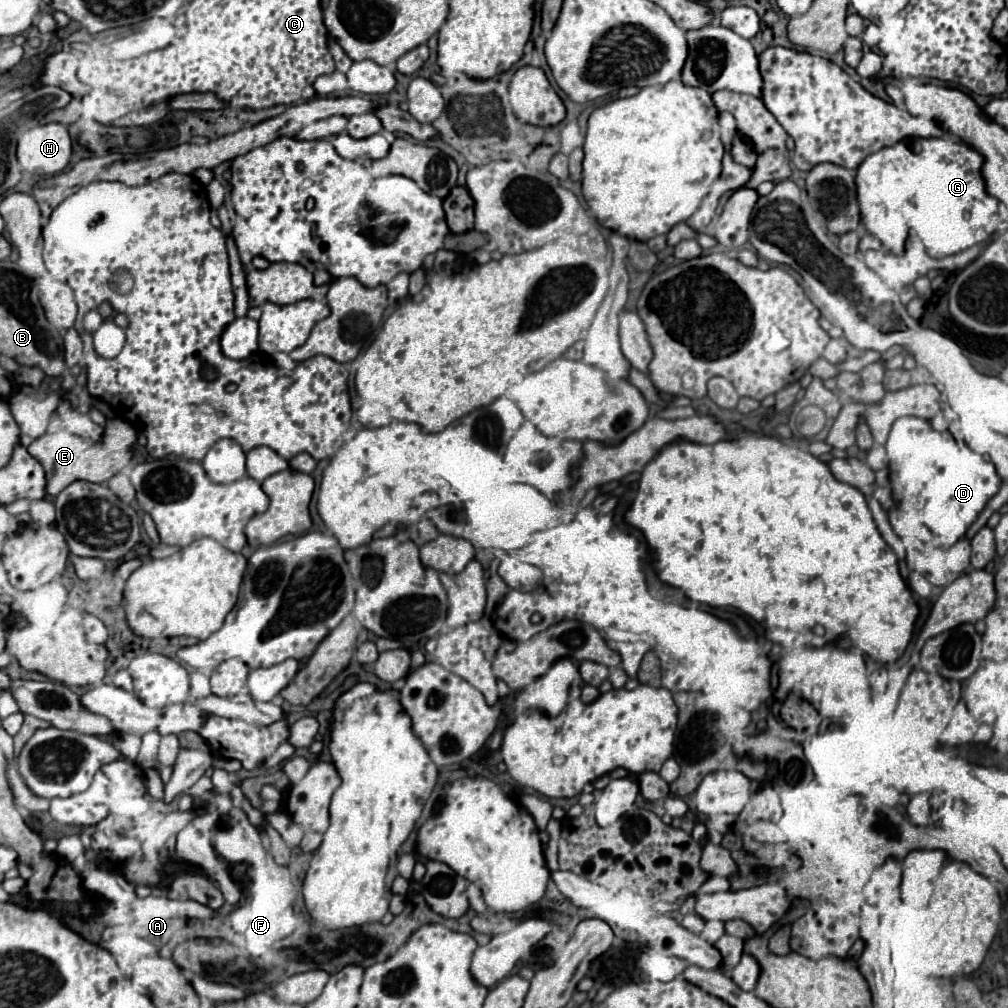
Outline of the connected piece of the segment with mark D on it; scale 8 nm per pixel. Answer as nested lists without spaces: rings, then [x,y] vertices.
[[[898,418],[884,448],[894,474],[896,504],[912,510],[932,530],[938,548],[956,544],[1002,486],[1002,478],[992,462],[970,448],[960,448],[950,432],[936,432],[922,418]]]

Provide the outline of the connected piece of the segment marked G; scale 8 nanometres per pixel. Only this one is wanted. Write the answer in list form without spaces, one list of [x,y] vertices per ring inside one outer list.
[[[912,138],[912,142],[898,142],[870,154],[860,164],[856,174],[858,204],[868,234],[878,238],[886,250],[902,254],[908,240],[908,230],[914,230],[932,258],[952,256],[986,242],[998,226],[998,200],[986,192],[982,164],[984,158],[972,146],[950,138]]]

